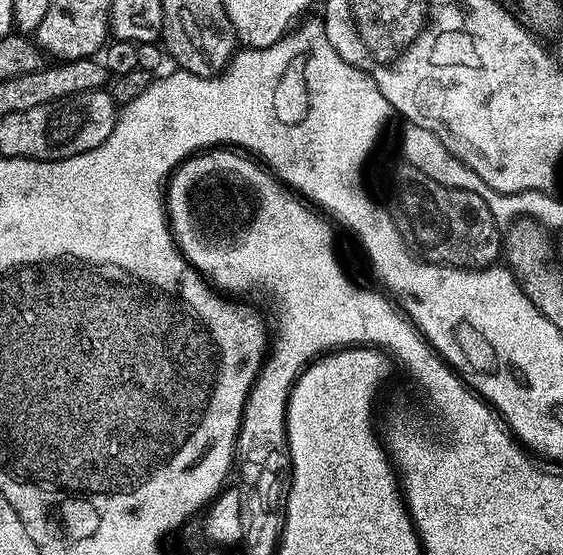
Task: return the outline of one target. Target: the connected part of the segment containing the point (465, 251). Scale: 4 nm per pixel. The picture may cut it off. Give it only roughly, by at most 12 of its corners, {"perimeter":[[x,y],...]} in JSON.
{"perimeter":[[401,161],[386,209],[423,261],[483,268],[502,230],[482,196]]}

